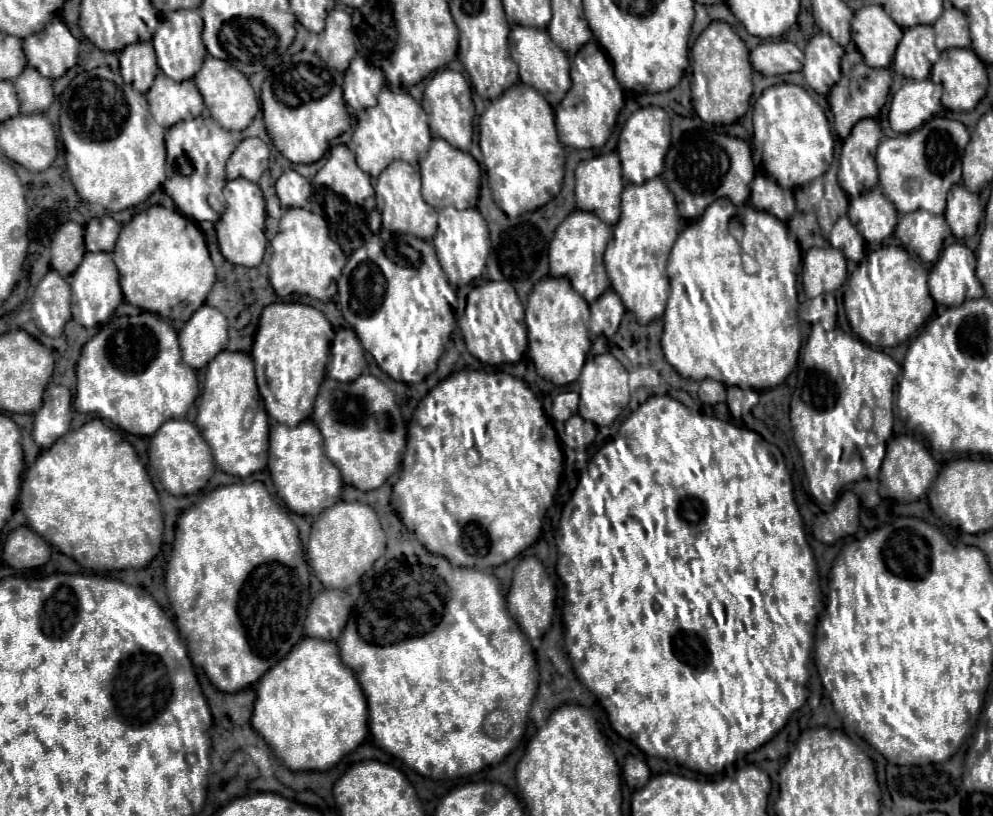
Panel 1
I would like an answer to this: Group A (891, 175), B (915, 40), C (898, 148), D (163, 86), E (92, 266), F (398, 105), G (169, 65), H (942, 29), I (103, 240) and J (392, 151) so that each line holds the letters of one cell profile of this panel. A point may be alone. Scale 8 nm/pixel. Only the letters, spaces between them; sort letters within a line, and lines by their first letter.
A C
B
D
E
F J
G
H
I

